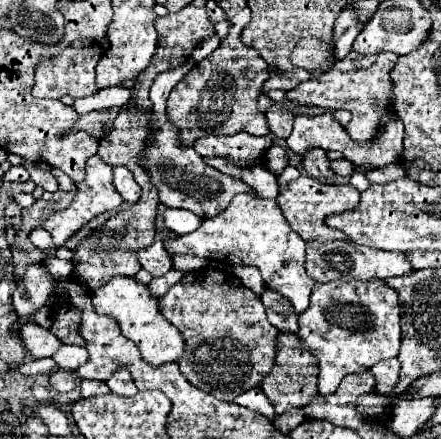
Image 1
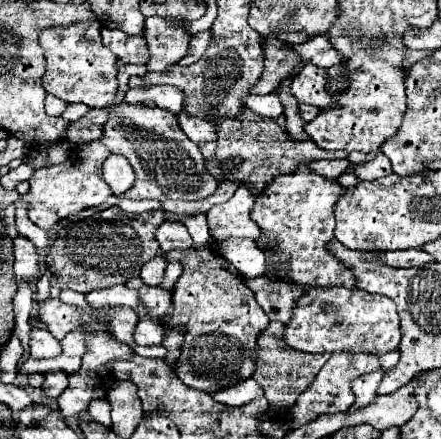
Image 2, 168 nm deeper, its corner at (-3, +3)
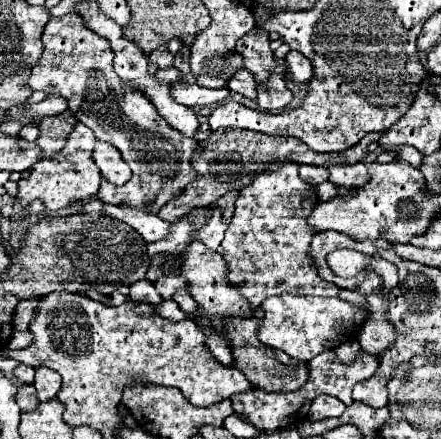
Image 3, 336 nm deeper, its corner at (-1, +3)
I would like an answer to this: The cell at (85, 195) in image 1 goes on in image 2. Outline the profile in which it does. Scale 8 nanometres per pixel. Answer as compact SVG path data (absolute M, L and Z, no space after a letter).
M82 143L74 147L66 159L66 163L56 165L56 167L42 167L34 171L34 177L30 179L30 191L22 195L28 205L30 205L30 219L42 227L42 229L52 229L56 223L60 223L64 217L70 217L82 209L102 205L112 197L112 189L106 185L102 177L102 165L110 151L100 143Z

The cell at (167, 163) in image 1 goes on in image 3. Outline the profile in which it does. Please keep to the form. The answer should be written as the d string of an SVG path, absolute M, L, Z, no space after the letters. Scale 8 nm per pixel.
M70 13L48 19L42 43L44 51L36 67L32 67L28 87L48 95L64 97L68 101L70 113L88 125L96 139L120 147L122 157L132 167L134 175L122 187L116 187L102 178L100 193L96 197L112 205L128 205L136 209L148 207L150 211L158 211L170 199L180 195L184 187L196 177L190 165L196 141L172 129L140 91L132 91L114 73L114 53L108 41L86 29L76 13Z

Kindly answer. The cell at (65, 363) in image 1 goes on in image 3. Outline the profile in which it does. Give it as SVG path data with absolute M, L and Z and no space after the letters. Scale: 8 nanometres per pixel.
M14 331L12 339L8 343L8 349L24 349L30 343L32 343L32 333L28 333L28 331Z

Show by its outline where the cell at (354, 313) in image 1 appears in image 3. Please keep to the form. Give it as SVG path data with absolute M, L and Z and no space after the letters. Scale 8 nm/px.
M290 293L268 297L260 305L262 317L258 327L258 339L272 347L280 349L286 355L308 363L312 357L326 349L336 349L340 343L356 339L366 313L342 301L340 297L292 297Z

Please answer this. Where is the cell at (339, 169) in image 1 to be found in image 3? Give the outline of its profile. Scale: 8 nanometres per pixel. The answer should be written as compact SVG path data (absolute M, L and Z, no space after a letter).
M300 165L300 179L308 181L310 185L320 185L328 181L328 169L316 165Z

